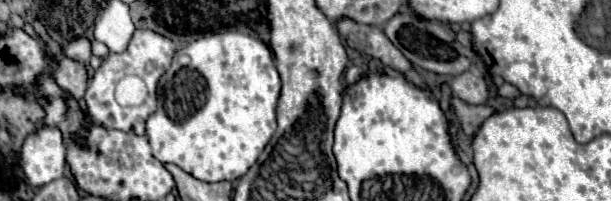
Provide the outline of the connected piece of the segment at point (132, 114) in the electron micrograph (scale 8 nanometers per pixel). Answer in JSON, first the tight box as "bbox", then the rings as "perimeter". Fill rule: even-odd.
{"bbox":[84,28,174,136],"perimeter":[[[136,28],[132,40],[128,42],[128,48],[122,52],[122,54],[114,54],[110,52],[100,68],[94,72],[94,76],[90,78],[90,84],[86,88],[86,94],[84,94],[84,100],[86,100],[86,106],[88,106],[88,112],[90,116],[98,122],[98,124],[104,124],[108,128],[120,128],[128,134],[138,134],[138,136],[144,136],[146,134],[146,118],[150,114],[156,112],[156,86],[158,86],[158,80],[160,76],[168,70],[170,62],[172,62],[172,56],[174,56],[174,42],[154,30],[148,30],[148,28]],[[124,76],[140,76],[144,82],[148,82],[148,100],[138,106],[138,108],[122,108],[116,98],[114,98],[114,88],[118,84],[118,80],[122,80]]]}

